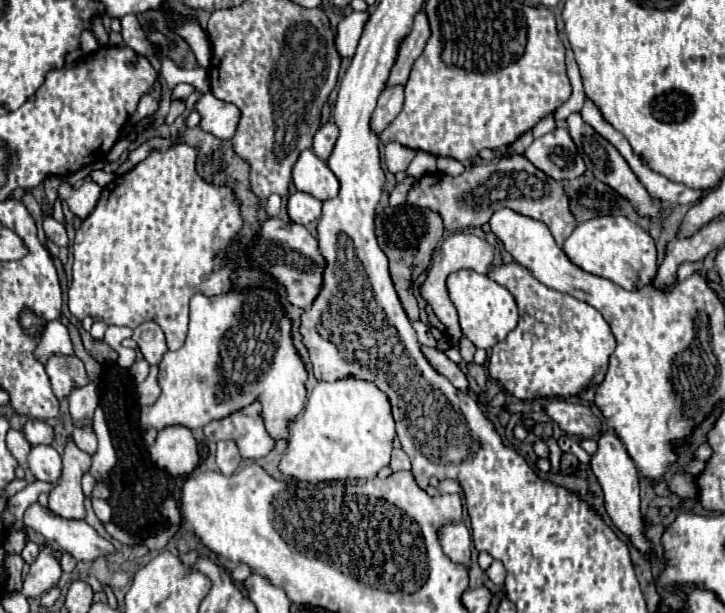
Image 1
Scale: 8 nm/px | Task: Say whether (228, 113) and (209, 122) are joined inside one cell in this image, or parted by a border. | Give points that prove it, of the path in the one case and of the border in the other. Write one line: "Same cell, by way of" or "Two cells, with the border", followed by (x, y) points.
Same cell, by way of (212, 124)

